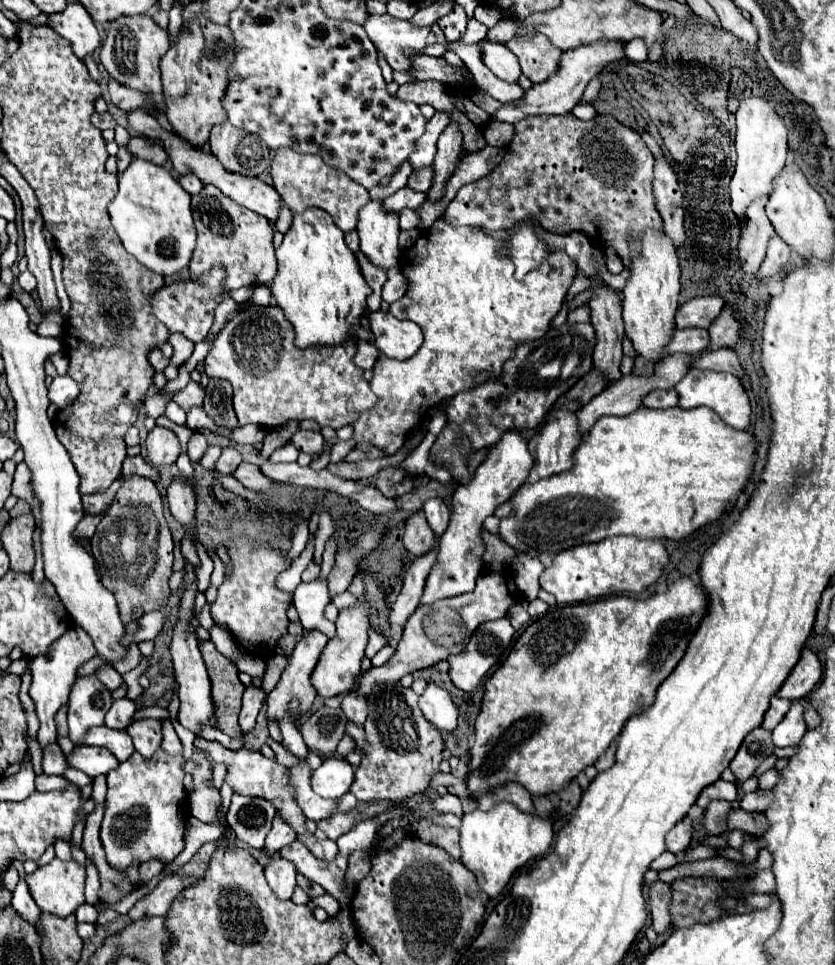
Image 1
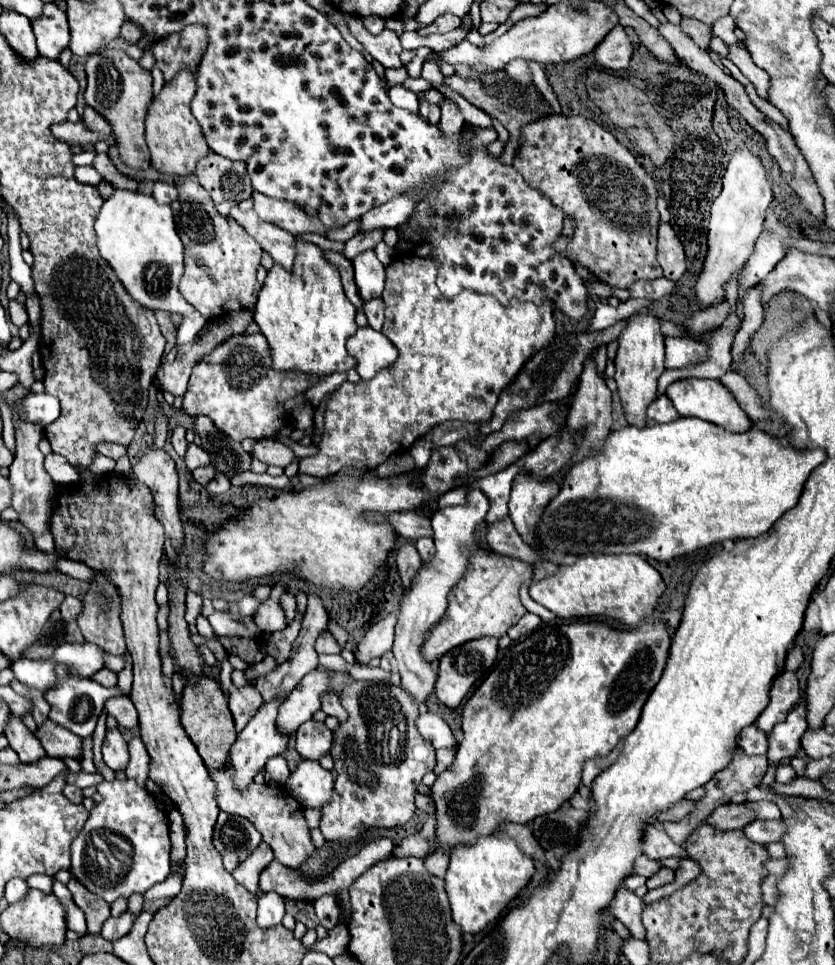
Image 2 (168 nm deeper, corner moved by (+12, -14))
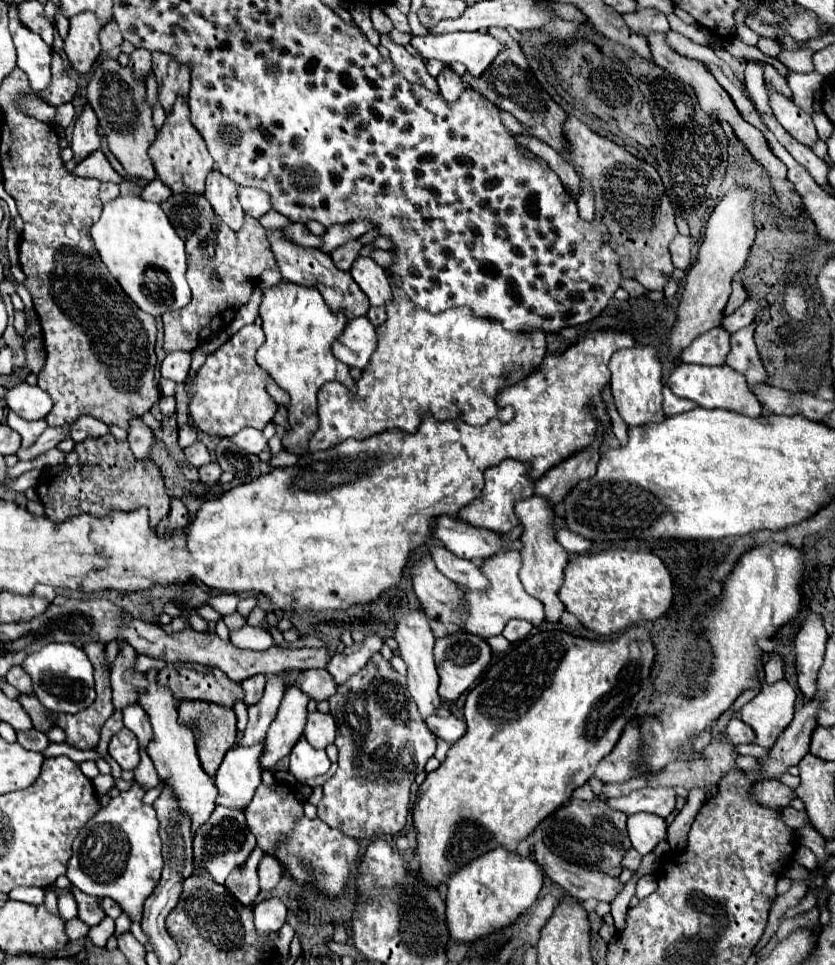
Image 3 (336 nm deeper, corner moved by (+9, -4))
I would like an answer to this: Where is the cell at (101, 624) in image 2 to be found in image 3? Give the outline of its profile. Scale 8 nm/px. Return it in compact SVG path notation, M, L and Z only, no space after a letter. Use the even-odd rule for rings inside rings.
M117 634L115 640L119 642L119 654L111 668L111 688L113 688L113 706L115 710L121 710L123 706L137 702L135 686L143 686L143 674L135 674L131 670L137 658L135 648L129 646L121 634Z

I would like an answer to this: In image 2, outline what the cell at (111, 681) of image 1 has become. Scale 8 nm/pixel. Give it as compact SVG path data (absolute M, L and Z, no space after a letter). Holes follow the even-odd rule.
M118 696L118 698L110 698L106 702L106 710L110 716L116 718L118 726L126 728L126 730L134 730L138 724L138 712L132 704L132 700L128 696Z

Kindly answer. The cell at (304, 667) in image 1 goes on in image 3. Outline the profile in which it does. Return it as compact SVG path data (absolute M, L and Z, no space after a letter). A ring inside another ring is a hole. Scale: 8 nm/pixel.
M265 742L253 746L233 746L227 750L217 774L215 784L219 790L217 804L231 808L245 808L257 786L261 784L261 756Z

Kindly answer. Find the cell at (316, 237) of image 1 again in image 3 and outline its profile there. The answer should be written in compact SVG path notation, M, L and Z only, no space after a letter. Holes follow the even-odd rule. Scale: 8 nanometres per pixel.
M281 280L275 286L269 286L263 292L263 302L259 306L259 316L263 320L263 330L265 330L265 342L263 346L257 350L257 362L267 368L267 372L273 376L273 380L289 392L291 396L291 404L289 404L289 424L293 432L287 432L287 440L283 442L287 448L291 448L293 454L303 456L307 452L307 442L313 436L313 432L317 430L317 392L319 388L329 382L329 380L339 380L343 382L347 388L355 390L355 378L351 376L351 366L343 364L339 358L333 356L331 346L333 342L337 342L349 322L347 314L343 314L343 310L331 310L325 302L325 298L321 296L321 292L313 286L299 286L293 282L285 282Z

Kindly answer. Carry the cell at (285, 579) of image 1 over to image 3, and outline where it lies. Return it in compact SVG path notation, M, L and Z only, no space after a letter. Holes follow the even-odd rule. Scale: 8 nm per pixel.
M221 594L221 596L211 598L207 604L213 606L215 610L219 610L221 616L227 616L227 614L233 614L237 610L239 602L241 602L241 598L237 594Z

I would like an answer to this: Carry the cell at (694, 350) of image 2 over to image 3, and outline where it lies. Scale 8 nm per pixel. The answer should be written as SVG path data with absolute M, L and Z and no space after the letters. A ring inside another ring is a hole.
M713 328L697 336L691 346L681 350L679 360L689 364L721 366L725 364L725 354L729 352L729 332L723 328Z

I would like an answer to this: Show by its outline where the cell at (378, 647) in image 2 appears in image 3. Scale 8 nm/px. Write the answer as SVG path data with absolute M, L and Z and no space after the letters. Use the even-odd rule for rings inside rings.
M367 634L363 642L357 642L353 646L347 646L341 652L337 652L329 664L327 670L335 678L337 684L343 684L351 674L357 674L373 654L377 654L383 646L383 636L381 634Z

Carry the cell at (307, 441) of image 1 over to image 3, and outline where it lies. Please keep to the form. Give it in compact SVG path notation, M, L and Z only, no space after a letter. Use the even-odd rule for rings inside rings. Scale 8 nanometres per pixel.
M243 428L239 434L231 436L231 440L233 440L239 448L247 450L249 454L261 454L263 450L269 448L269 440L267 440L267 438L263 436L263 432L257 430L257 428Z

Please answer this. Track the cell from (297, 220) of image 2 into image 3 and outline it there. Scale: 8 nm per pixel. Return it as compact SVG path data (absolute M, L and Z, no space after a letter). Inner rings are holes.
M249 186L239 188L239 202L241 202L245 214L251 214L253 218L261 218L273 208L271 196L265 190L249 188Z

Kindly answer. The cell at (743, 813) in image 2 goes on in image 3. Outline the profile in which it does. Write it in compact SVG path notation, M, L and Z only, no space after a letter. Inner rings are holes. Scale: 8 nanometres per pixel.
M763 780L763 782L757 782L753 788L751 788L751 798L755 802L759 802L761 806L765 808L773 808L773 810L783 810L789 806L789 802L795 798L793 790L783 786L781 782L777 780Z

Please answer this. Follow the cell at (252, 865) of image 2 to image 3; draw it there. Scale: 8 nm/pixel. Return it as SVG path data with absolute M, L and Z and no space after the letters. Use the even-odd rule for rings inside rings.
M255 846L249 860L243 866L237 866L231 872L231 876L225 880L225 886L231 890L231 894L235 894L235 898L239 898L239 902L245 902L247 906L253 906L257 902L257 894L259 894L257 866L261 858L263 858L263 850Z

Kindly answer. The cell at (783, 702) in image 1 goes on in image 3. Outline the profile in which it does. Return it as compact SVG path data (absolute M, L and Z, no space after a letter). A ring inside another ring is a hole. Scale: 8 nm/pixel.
M737 716L727 726L727 738L731 738L731 742L735 742L735 744L751 744L751 742L755 742L755 732L751 726L747 726Z

